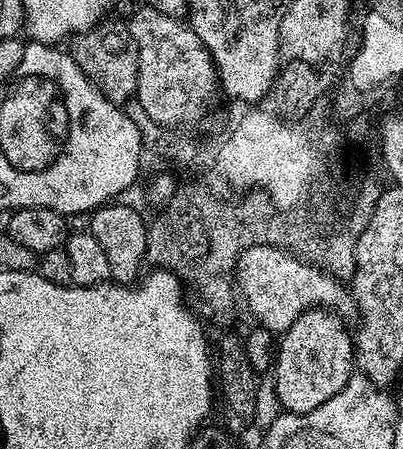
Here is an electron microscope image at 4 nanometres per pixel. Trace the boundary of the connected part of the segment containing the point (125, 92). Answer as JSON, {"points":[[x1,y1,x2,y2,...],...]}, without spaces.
{"points":[[102,20,90,30,75,34,67,42,67,53,73,57,77,67,87,76,94,88,107,100,125,104,136,95,139,80,139,52,124,21]]}

